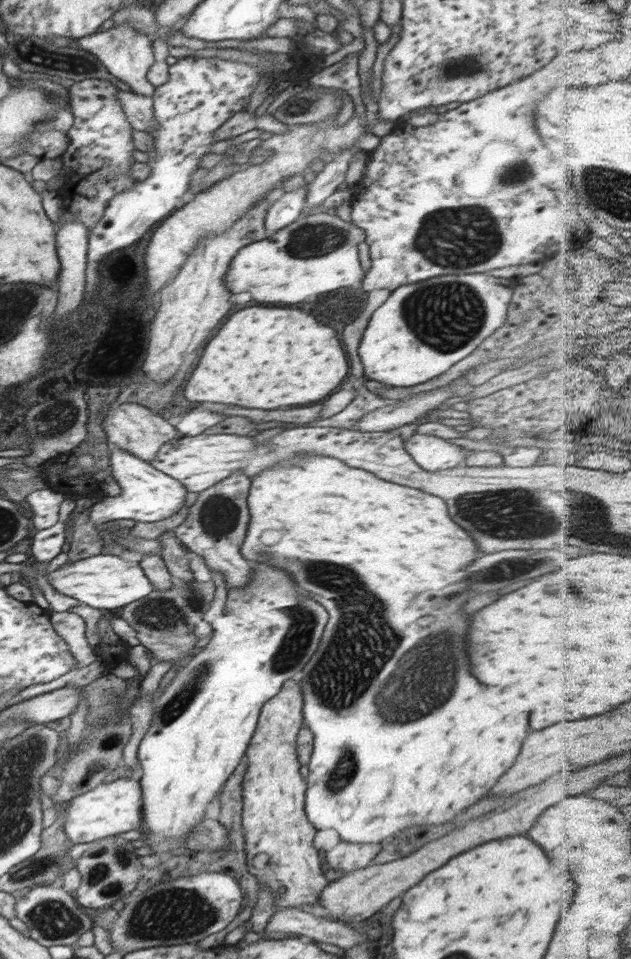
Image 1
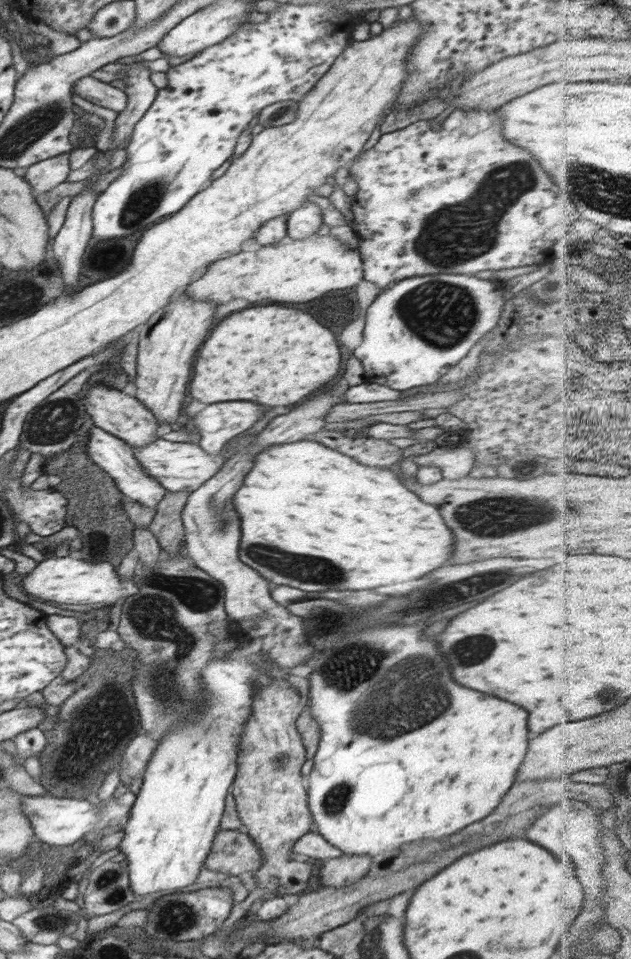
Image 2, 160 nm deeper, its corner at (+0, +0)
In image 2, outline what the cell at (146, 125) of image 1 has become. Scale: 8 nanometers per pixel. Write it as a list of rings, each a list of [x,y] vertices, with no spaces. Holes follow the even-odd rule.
[[[91,75],[77,80],[73,86],[73,92],[88,102],[107,106],[110,110],[115,110],[118,113],[122,112],[127,105],[125,92],[111,86],[110,83],[99,81]]]

